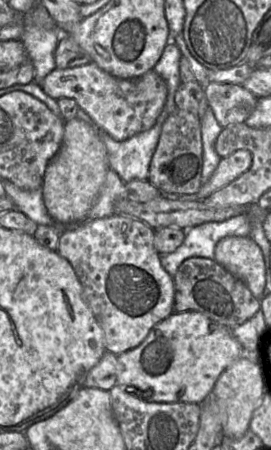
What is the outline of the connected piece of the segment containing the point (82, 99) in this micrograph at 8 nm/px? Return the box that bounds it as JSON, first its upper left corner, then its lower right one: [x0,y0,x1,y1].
[40,62,167,141]

